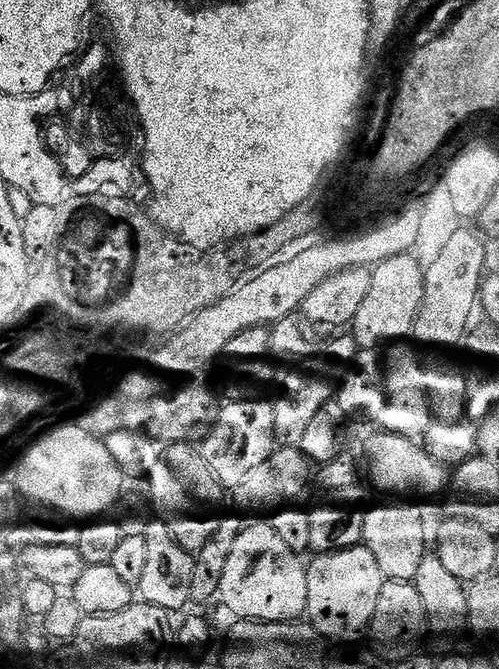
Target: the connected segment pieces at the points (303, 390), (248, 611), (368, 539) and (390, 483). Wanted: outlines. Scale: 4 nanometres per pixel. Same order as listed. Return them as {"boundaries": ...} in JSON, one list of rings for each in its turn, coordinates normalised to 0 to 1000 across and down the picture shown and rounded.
{"boundaries":[[[[673,499],[649,520],[649,528],[627,529],[603,537],[593,552],[569,568],[569,581],[561,593],[549,598],[549,643],[555,659],[577,667],[599,665],[605,649],[613,649],[621,629],[637,620],[637,613],[653,607],[653,601],[669,596],[669,581],[693,555],[693,541],[709,537],[717,525],[717,510],[703,499]]],[[[529,780],[529,783],[501,782],[477,798],[477,812],[471,813],[469,822],[461,822],[461,834],[453,839],[453,852],[445,858],[445,870],[441,871],[441,882],[437,886],[439,895],[449,895],[449,903],[461,913],[489,930],[519,930],[523,933],[573,933],[579,930],[593,930],[603,925],[617,913],[617,889],[613,888],[613,864],[617,862],[617,852],[611,839],[589,822],[581,822],[581,816],[573,816],[573,810],[565,810],[565,804],[557,804],[557,798],[549,798],[543,782]]],[[[786,750],[737,761],[729,788],[727,818],[749,828],[758,852],[766,852],[772,867],[832,868],[846,834],[862,825],[862,789],[850,785],[850,765],[834,750]]],[[[768,643],[756,646],[756,652],[737,664],[737,706],[745,710],[743,722],[756,731],[762,728],[770,735],[788,735],[794,744],[842,744],[834,741],[874,741],[900,728],[900,695],[864,682],[848,662],[806,649]]]]}

